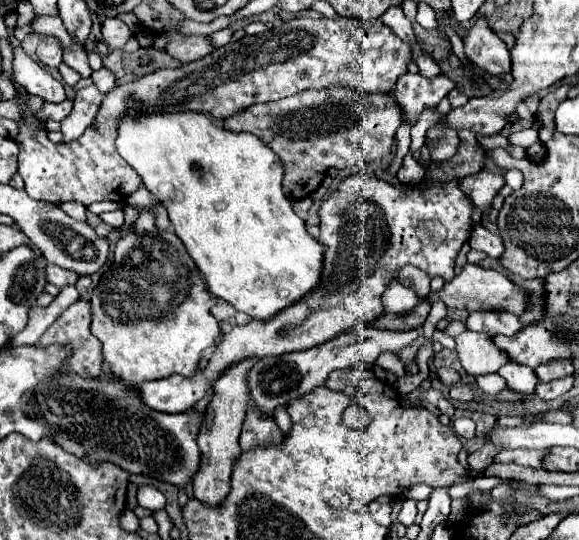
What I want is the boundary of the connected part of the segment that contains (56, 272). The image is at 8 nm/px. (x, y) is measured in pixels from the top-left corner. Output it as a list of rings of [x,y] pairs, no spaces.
[[[48,264],[46,266],[46,280],[58,288],[64,288],[64,286],[70,286],[70,284],[76,284],[78,280],[78,274],[70,272],[70,270],[64,270],[64,268],[58,268],[54,264]]]

